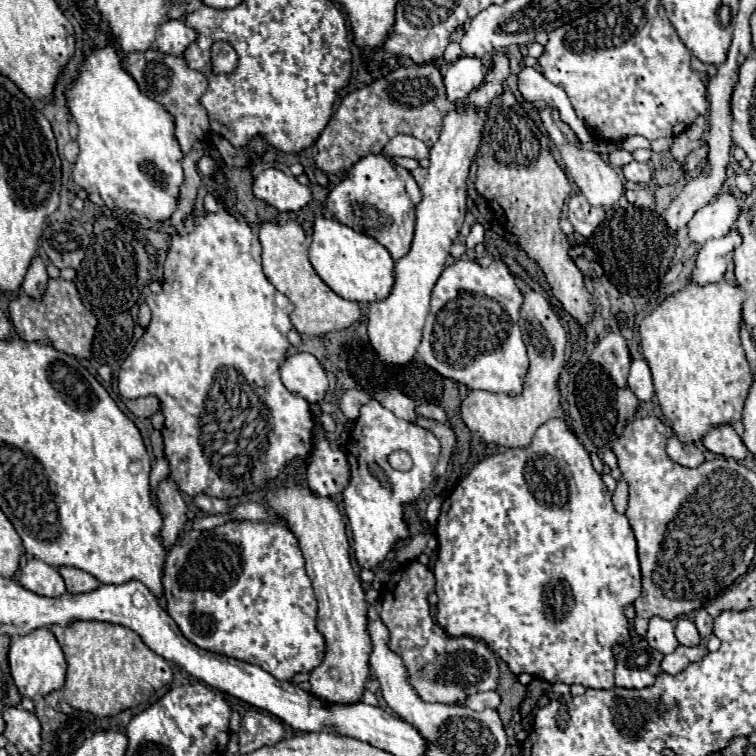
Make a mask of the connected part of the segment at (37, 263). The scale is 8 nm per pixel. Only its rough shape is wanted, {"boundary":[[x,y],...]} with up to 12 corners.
{"boundary":[[34,258],[22,290],[40,300],[48,284],[46,266]]}

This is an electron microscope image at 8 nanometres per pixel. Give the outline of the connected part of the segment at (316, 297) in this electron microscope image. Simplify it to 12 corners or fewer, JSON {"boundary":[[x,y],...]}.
{"boundary":[[298,222],[260,226],[266,278],[304,336],[360,320],[308,260]]}

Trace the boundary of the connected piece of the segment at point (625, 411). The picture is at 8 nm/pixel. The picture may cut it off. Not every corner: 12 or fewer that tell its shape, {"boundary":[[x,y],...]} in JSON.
{"boundary":[[628,388],[618,390],[618,422],[626,422],[640,408]]}

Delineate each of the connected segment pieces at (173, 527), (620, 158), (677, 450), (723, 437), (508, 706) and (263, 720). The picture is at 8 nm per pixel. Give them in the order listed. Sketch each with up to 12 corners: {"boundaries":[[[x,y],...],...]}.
{"boundaries":[[[168,476],[156,488],[164,516],[162,538],[170,548],[186,524],[186,502]],[[624,148],[608,154],[612,166],[622,168],[632,160],[632,154]],[[670,436],[666,452],[674,462],[696,468],[704,462],[696,444]],[[730,424],[704,434],[702,444],[724,458],[744,460],[748,450]],[[500,660],[498,708],[504,727],[520,708],[526,688]],[[248,710],[238,752],[278,744],[284,724],[268,712]]]}

